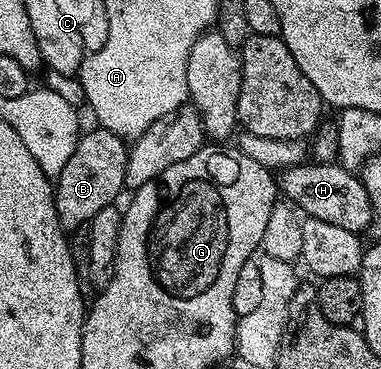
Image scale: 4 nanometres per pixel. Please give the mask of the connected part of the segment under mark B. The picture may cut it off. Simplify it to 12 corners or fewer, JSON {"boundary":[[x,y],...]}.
{"boundary":[[110,129],[79,136],[56,179],[68,231],[123,192],[129,148]]}

